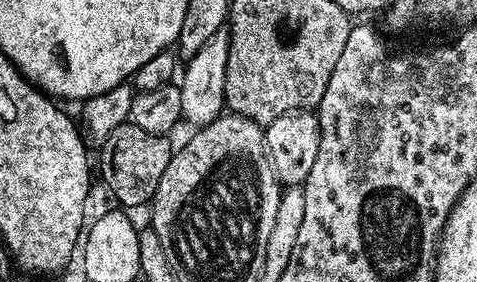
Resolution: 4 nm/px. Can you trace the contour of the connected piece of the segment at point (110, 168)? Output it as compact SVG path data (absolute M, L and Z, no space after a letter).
M128 123L117 127L117 131L98 146L98 176L99 173L103 176L108 191L120 201L118 204L124 210L132 211L143 204L146 206L154 198L157 183L161 183L161 175L165 175L165 167L169 167L171 162L173 145L169 142L167 137L149 135L149 131Z

